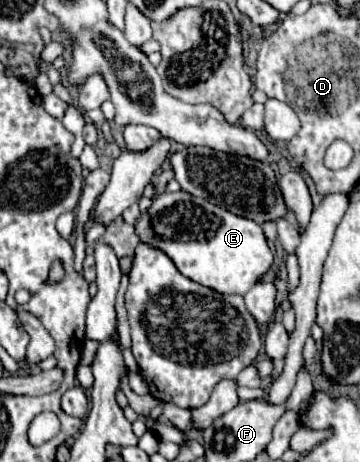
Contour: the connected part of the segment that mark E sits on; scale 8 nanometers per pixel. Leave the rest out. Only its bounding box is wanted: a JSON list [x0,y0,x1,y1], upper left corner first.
[135,190,273,294]

